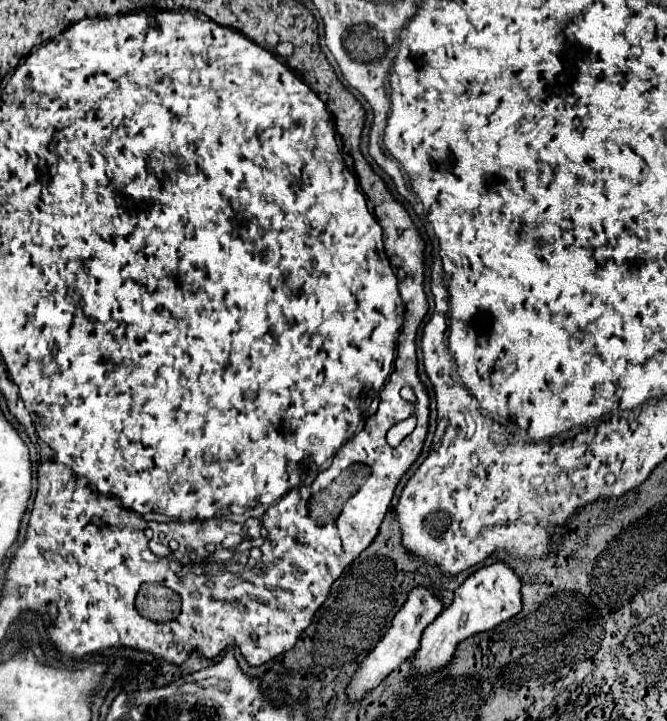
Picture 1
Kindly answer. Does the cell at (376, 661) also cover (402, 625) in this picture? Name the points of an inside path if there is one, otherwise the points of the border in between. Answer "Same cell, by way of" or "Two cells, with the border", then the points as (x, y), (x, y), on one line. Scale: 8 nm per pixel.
Same cell, by way of (394, 646)

